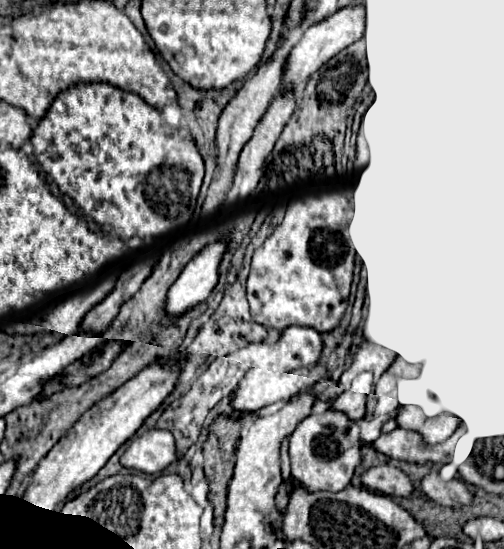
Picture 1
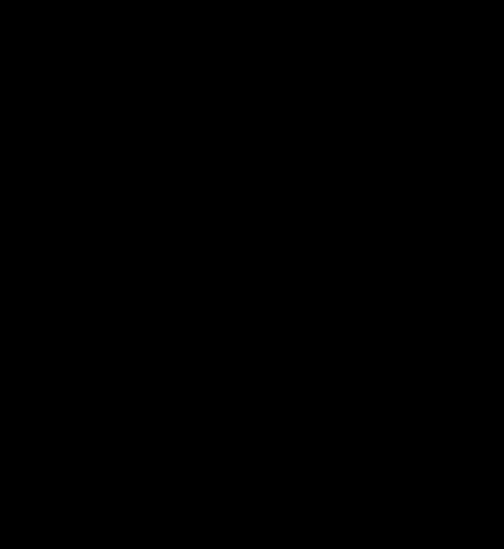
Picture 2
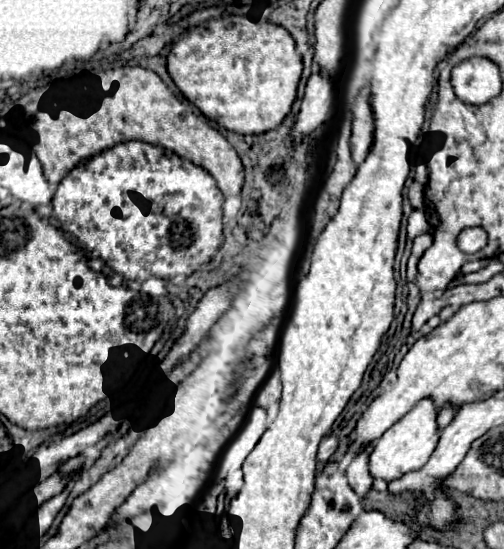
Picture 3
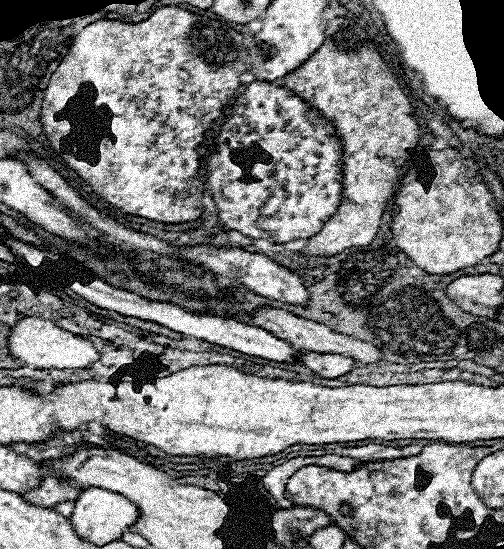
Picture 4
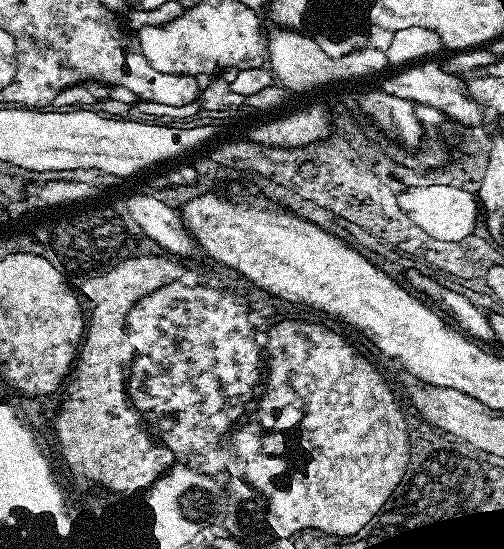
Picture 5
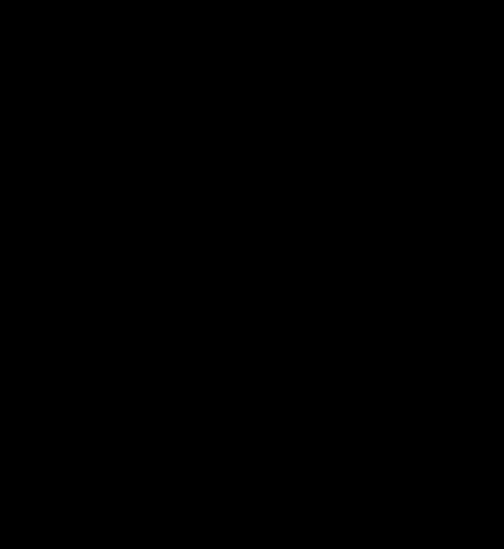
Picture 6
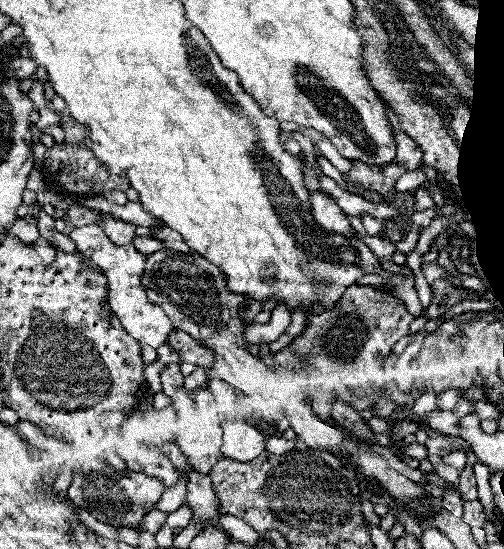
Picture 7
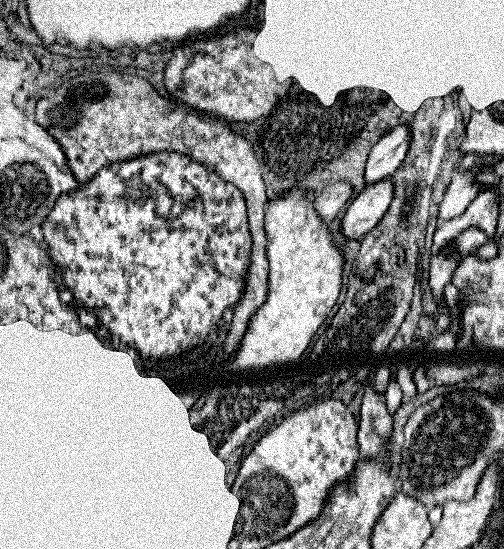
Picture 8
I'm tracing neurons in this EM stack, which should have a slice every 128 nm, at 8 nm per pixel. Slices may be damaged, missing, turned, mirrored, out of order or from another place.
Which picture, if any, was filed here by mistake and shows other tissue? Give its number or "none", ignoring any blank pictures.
7

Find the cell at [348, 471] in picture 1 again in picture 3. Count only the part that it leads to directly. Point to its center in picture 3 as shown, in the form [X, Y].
[335, 506]

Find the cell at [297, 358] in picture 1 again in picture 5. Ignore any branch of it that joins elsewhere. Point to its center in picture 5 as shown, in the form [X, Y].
[448, 213]

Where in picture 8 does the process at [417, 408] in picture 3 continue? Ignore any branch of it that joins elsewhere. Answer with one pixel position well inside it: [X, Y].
[405, 525]

